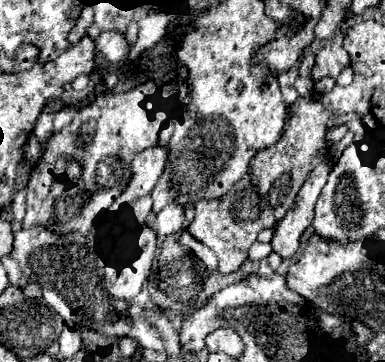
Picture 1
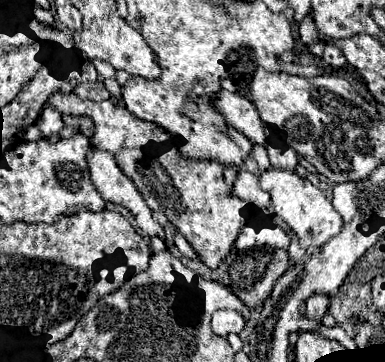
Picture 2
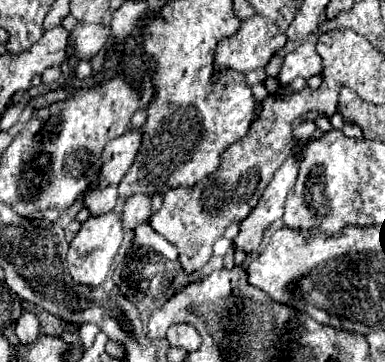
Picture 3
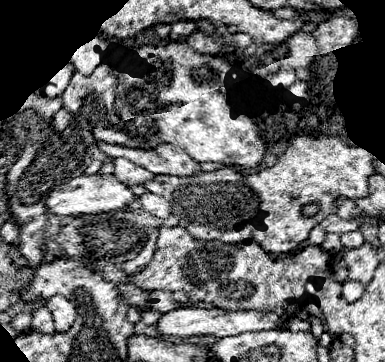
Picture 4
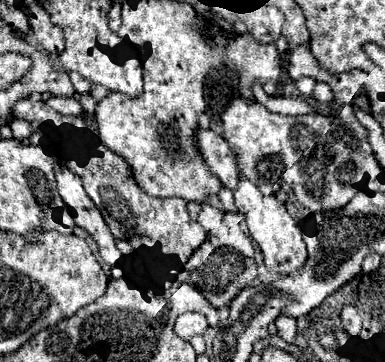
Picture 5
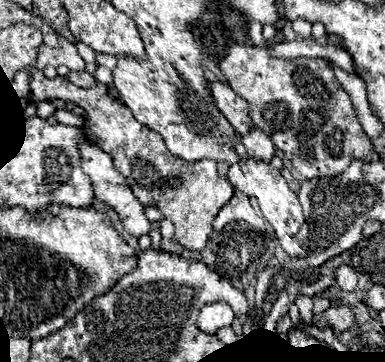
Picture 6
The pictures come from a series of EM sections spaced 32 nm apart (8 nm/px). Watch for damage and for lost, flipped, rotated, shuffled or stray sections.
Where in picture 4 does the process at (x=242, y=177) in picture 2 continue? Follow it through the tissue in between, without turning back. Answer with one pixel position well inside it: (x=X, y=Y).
(x=156, y=205)

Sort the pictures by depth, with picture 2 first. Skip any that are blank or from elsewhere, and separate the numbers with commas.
2, 5, 6, 3, 1, 4

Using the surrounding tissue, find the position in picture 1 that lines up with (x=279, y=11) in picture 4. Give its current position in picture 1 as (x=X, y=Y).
(x=69, y=42)

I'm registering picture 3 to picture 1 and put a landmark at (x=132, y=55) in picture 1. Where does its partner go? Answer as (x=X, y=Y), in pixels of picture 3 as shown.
(x=104, y=45)

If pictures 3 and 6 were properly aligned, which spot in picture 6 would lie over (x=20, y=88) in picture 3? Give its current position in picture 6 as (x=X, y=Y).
(x=332, y=31)

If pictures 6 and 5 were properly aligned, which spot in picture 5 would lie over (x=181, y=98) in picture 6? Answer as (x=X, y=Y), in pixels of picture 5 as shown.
(x=156, y=128)

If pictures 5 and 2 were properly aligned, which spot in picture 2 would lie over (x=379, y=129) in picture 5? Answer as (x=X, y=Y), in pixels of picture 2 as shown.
(x=383, y=105)

